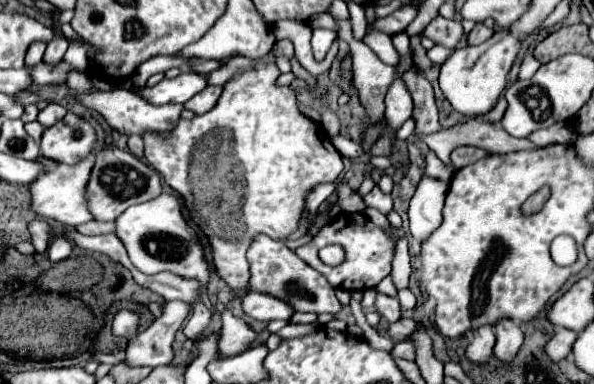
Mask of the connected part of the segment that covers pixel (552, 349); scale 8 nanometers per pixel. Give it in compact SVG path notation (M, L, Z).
M557 327L553 339L547 343L547 355L549 355L553 361L567 359L567 355L571 353L571 343L575 343L575 337L577 337L575 331Z

